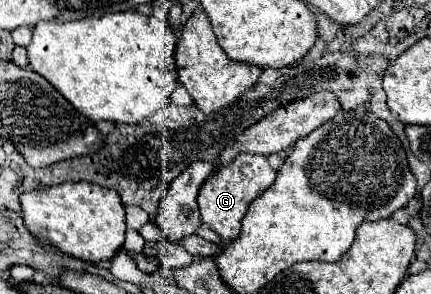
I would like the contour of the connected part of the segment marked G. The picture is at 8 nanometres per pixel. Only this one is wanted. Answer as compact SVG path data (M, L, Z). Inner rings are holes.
M238 154L228 166L214 172L198 192L198 206L202 222L206 222L224 242L232 242L240 236L240 220L244 218L250 202L266 188L272 186L276 170L270 168L266 156Z

